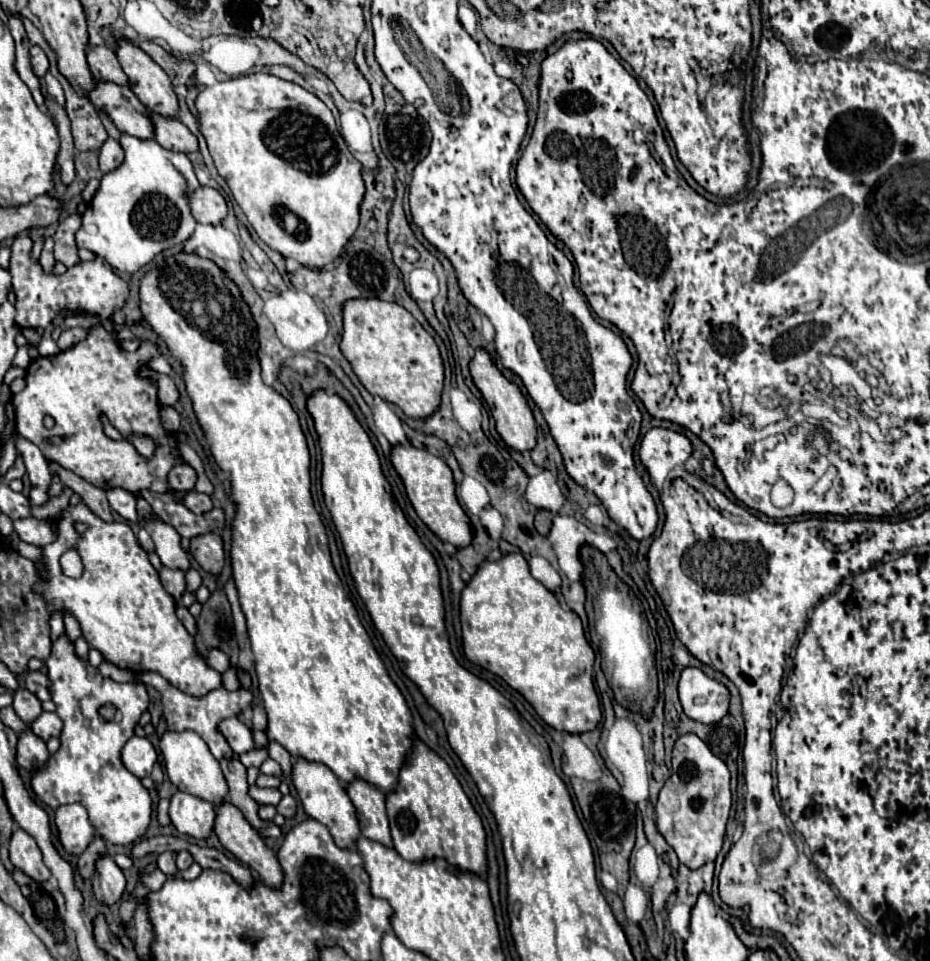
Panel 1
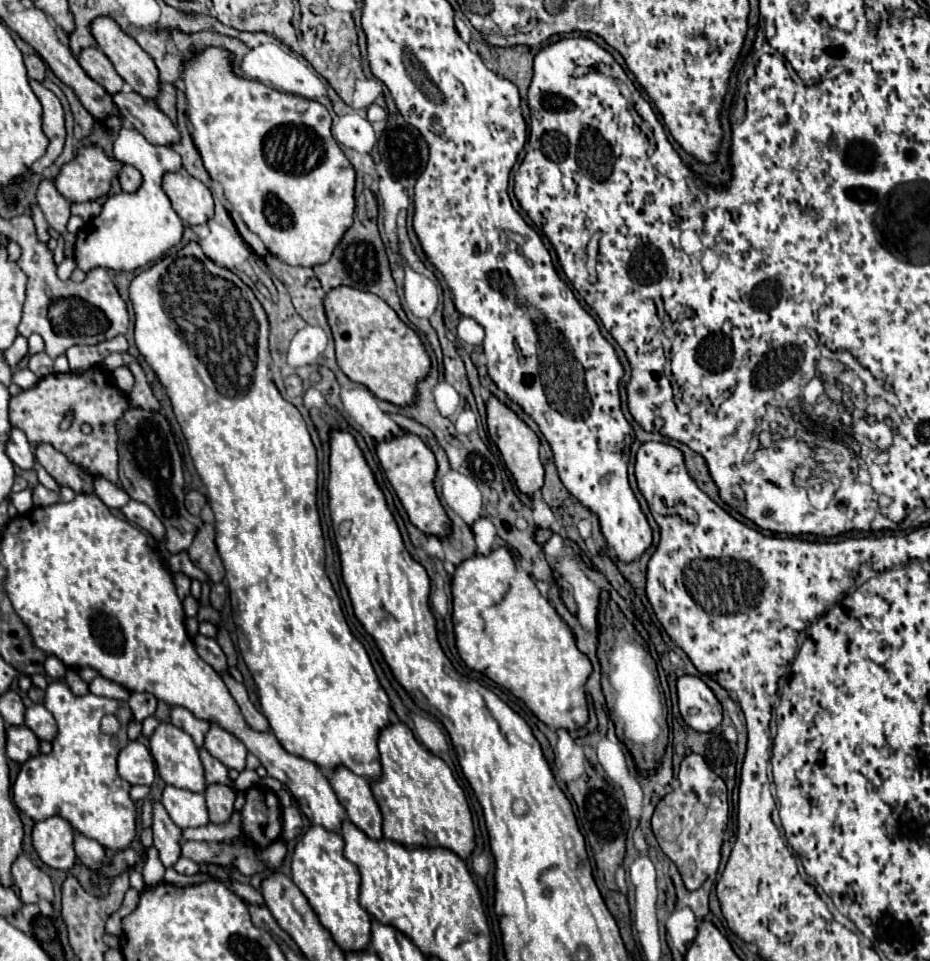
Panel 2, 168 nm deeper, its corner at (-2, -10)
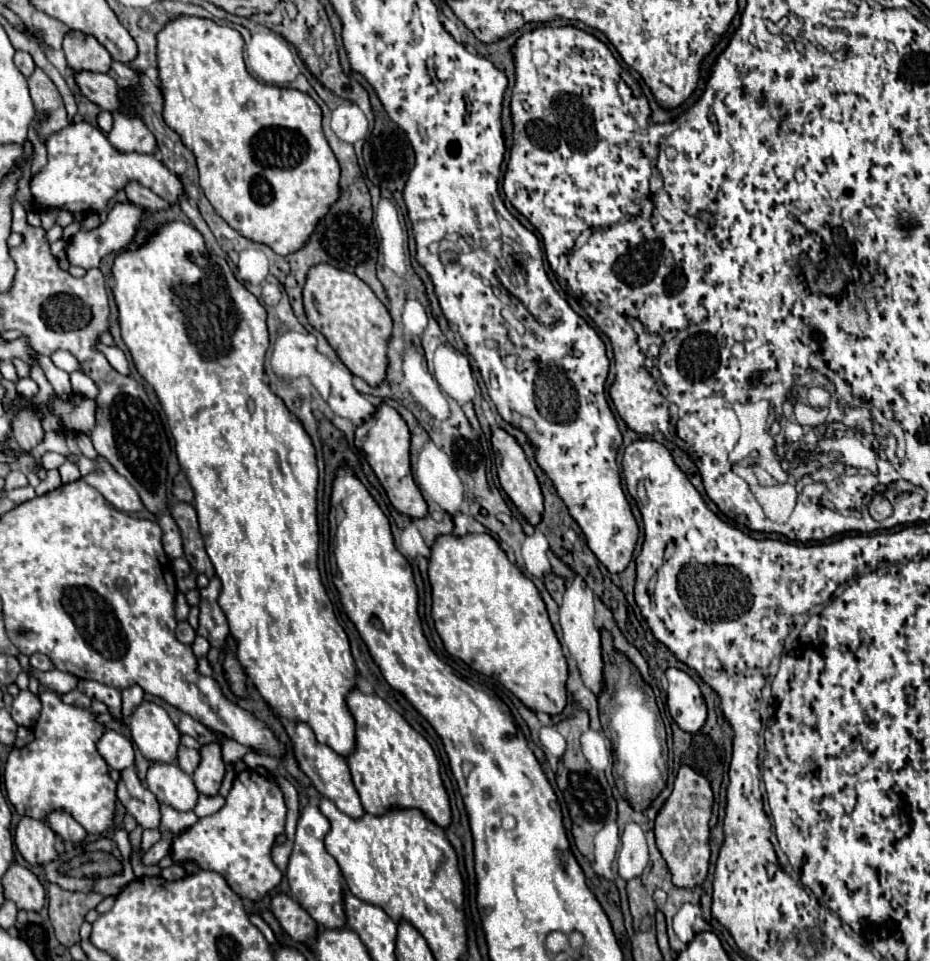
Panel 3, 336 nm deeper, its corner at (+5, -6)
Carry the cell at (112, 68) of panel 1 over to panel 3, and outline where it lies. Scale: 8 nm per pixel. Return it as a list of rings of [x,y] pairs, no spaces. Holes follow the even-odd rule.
[[[67,32],[63,38],[63,52],[73,70],[109,72],[111,68],[111,54],[107,48],[85,32]]]

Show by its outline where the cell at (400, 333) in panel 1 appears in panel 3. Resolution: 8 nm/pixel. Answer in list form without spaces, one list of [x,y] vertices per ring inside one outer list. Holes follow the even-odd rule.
[[[317,264],[307,272],[303,302],[305,302],[305,314],[309,318],[309,324],[327,338],[327,342],[335,348],[337,356],[351,370],[351,374],[363,378],[369,386],[379,386],[385,380],[385,368],[387,368],[385,350],[391,336],[391,316],[387,308],[381,304],[381,300],[373,294],[373,290],[353,272],[339,270],[331,264]]]

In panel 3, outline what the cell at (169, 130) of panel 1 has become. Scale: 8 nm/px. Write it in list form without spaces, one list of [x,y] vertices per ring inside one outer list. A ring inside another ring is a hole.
[[[81,70],[75,74],[75,82],[83,96],[87,96],[93,104],[97,104],[103,110],[117,110],[121,106],[121,100],[117,96],[119,86],[109,74],[97,74]]]

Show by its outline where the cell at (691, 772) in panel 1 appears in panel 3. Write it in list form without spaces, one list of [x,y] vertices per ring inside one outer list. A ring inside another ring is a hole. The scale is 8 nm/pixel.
[[[681,766],[675,778],[673,792],[655,822],[657,848],[667,860],[667,866],[673,874],[673,884],[679,888],[701,886],[703,880],[707,878],[711,804],[713,804],[713,792],[709,782],[701,774],[693,772],[689,766]]]

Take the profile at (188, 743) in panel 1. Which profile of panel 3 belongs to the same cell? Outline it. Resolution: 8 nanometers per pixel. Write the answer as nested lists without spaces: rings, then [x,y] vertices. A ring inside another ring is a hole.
[[[141,702],[129,718],[135,746],[149,762],[175,762],[179,732],[169,714],[155,702]]]

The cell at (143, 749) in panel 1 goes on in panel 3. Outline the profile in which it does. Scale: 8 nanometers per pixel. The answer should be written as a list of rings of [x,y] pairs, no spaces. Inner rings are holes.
[[[107,728],[103,732],[103,736],[97,742],[97,750],[103,756],[103,760],[115,770],[123,770],[135,764],[135,750],[131,740],[115,730]]]

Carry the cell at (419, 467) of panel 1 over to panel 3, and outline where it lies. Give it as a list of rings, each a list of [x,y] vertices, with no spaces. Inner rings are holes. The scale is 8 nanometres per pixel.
[[[381,404],[375,410],[371,420],[367,420],[355,428],[355,446],[365,454],[365,460],[369,462],[369,466],[375,472],[381,486],[385,488],[387,498],[395,506],[395,510],[399,510],[411,518],[423,518],[427,514],[427,504],[411,476],[409,428],[403,422],[403,418],[397,414],[397,410],[391,408],[389,404]]]

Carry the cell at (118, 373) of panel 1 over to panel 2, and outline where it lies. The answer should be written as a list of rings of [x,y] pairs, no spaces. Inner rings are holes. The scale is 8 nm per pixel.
[[[96,366],[86,372],[66,372],[66,374],[50,374],[42,378],[36,386],[22,390],[18,396],[10,400],[10,422],[14,428],[20,428],[32,448],[38,444],[52,444],[56,450],[66,454],[66,458],[88,472],[94,478],[106,478],[114,486],[122,488],[118,478],[118,432],[116,420],[124,416],[130,408],[126,394],[114,384],[110,372],[102,366]],[[66,412],[74,414],[74,420],[68,430],[60,430],[60,422],[64,420]],[[82,424],[90,426],[90,434],[84,434],[80,428]]]

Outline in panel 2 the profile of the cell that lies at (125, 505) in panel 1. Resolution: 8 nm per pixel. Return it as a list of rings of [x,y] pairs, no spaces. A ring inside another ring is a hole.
[[[96,478],[94,484],[96,484],[96,496],[98,496],[108,508],[120,510],[120,508],[124,508],[124,504],[128,504],[130,496],[128,496],[124,490],[116,488],[112,482],[108,482],[108,480],[104,480],[104,478]]]

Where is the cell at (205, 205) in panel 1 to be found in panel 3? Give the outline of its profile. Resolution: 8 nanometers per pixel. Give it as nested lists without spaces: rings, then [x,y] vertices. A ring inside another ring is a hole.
[[[87,122],[69,124],[61,132],[55,132],[45,140],[47,164],[31,178],[33,210],[67,210],[77,220],[91,212],[103,212],[107,202],[115,198],[129,182],[139,182],[141,186],[153,190],[157,196],[175,206],[183,198],[183,186],[175,174],[171,174],[161,160],[151,154],[137,152],[117,152],[107,136]]]

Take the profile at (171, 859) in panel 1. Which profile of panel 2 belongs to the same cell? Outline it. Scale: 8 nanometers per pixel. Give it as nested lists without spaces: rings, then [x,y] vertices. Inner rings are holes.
[[[160,802],[154,804],[152,830],[154,830],[154,848],[158,850],[160,862],[164,864],[164,868],[172,868],[180,858],[182,830],[170,820],[168,812]]]

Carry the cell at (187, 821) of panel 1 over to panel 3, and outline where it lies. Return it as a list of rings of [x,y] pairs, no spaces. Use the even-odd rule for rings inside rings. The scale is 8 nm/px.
[[[151,762],[147,770],[147,788],[157,796],[159,802],[169,804],[175,810],[193,810],[197,804],[197,788],[193,778],[177,764],[161,764]]]

